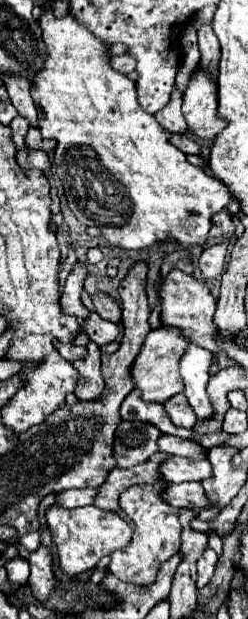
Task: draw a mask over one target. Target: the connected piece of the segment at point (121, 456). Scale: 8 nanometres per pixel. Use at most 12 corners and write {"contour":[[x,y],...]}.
{"contour":[[120,422],[114,434],[118,468],[158,452],[160,430],[148,422]]}

